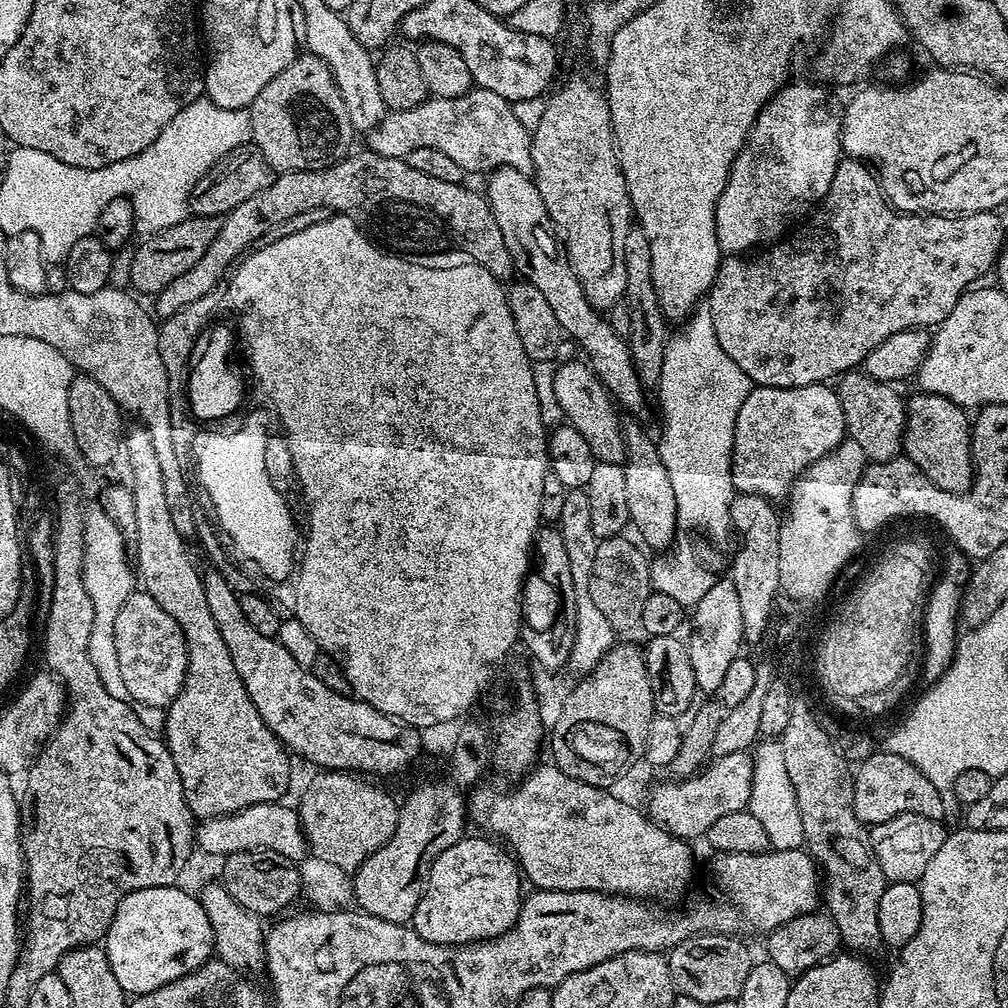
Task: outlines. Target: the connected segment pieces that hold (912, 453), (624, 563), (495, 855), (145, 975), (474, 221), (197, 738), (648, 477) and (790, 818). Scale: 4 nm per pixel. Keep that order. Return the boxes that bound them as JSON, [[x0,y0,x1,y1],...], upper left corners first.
[[903,391,973,494],[590,535,652,634],[410,835,522,946],[102,884,214,998],[154,150,514,320],[122,426,292,820],[623,424,678,548],[747,742,806,851]]

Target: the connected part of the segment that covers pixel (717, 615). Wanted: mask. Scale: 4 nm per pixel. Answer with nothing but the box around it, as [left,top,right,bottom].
[686,582,745,693]

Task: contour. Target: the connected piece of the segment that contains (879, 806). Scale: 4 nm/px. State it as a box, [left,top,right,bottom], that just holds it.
[854,750,945,826]

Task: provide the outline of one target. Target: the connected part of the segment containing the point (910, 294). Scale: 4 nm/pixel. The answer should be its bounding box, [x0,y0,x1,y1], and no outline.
[706,158,1006,388]

